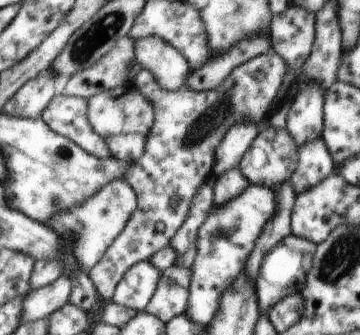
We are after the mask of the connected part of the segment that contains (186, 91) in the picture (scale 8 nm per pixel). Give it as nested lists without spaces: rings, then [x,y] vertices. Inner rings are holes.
[[[272,51],[242,63],[232,70],[223,85],[210,92],[194,92],[188,84],[166,92],[160,90],[160,84],[148,70],[134,76],[130,84],[154,106],[154,124],[146,137],[142,158],[130,163],[124,174],[123,180],[136,194],[136,210],[112,240],[104,257],[88,272],[99,296],[112,300],[118,282],[132,266],[150,259],[170,244],[170,238],[188,216],[196,188],[213,175],[218,142],[240,118],[252,118],[252,122],[260,123],[269,117],[287,71],[286,62]]]

